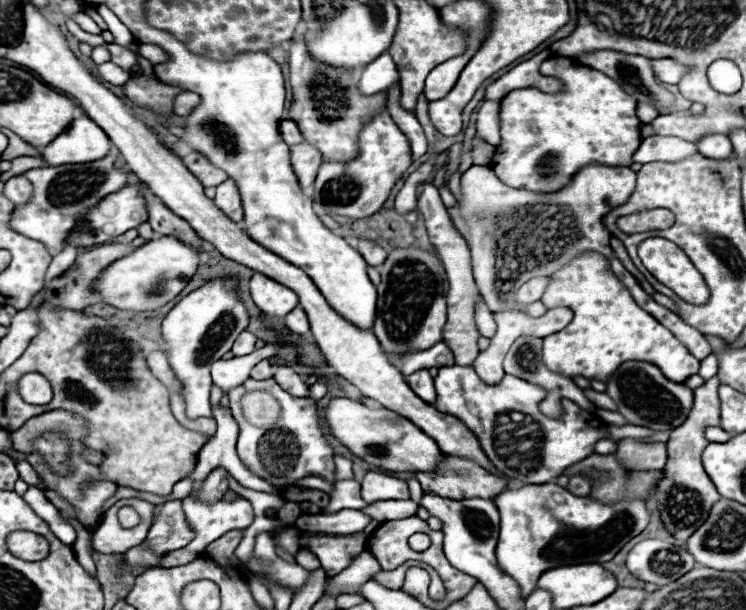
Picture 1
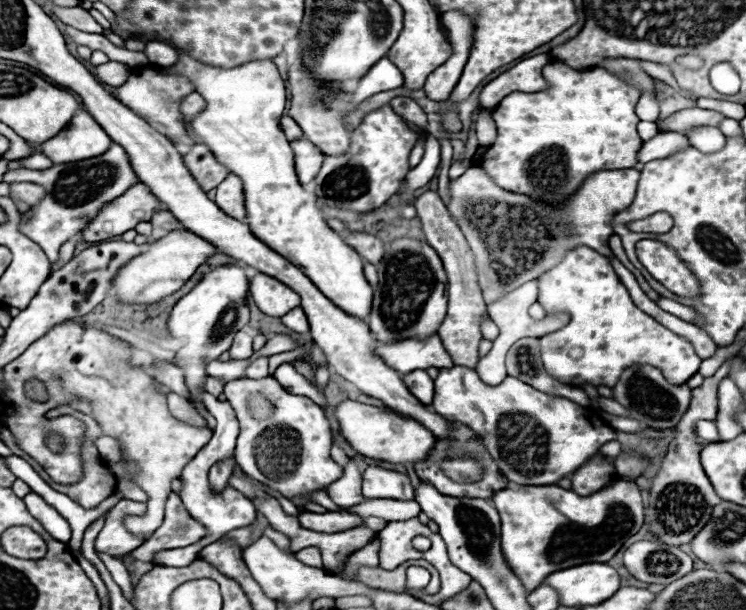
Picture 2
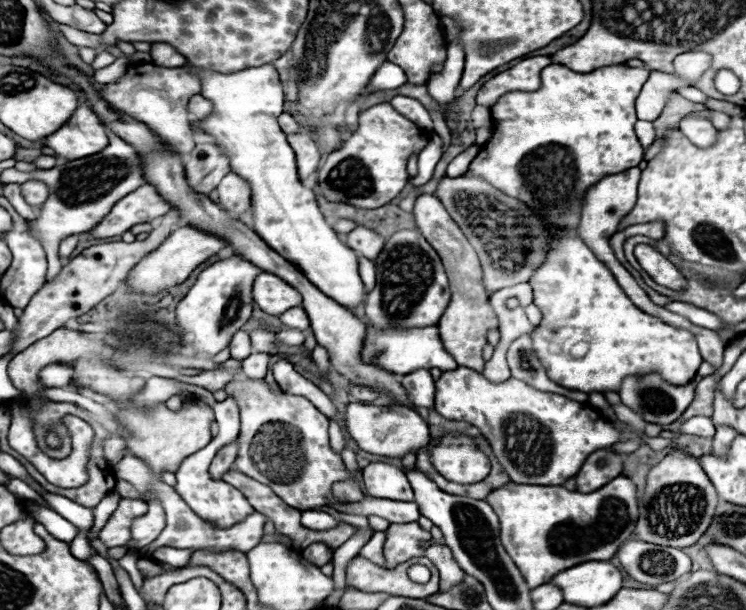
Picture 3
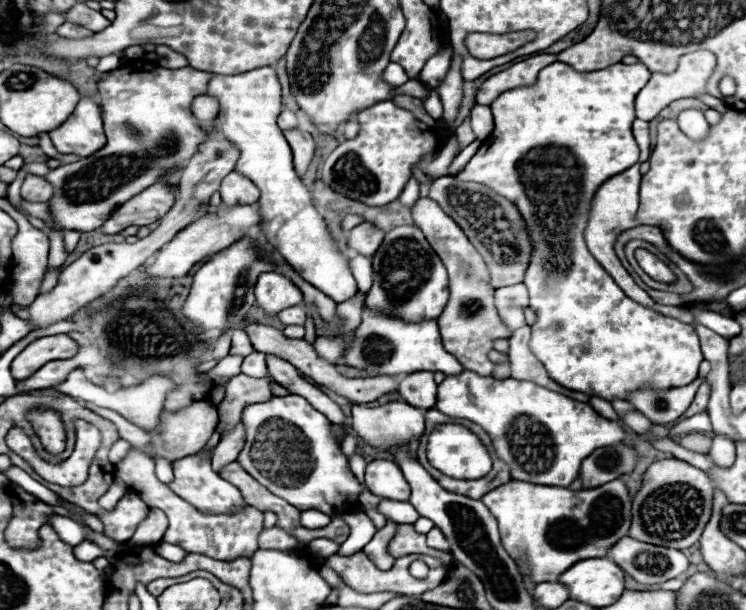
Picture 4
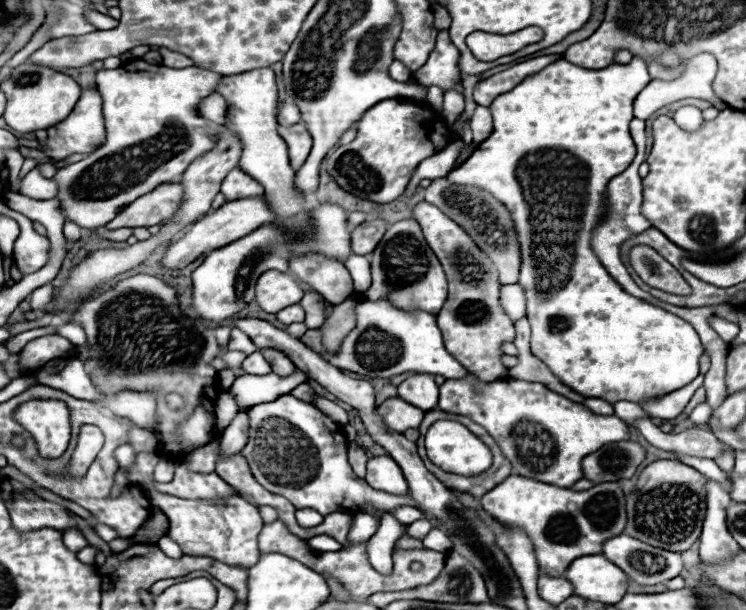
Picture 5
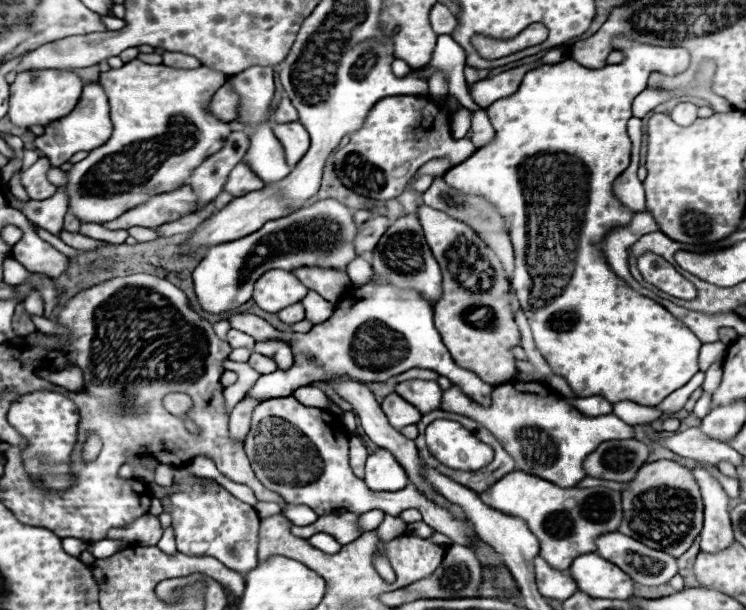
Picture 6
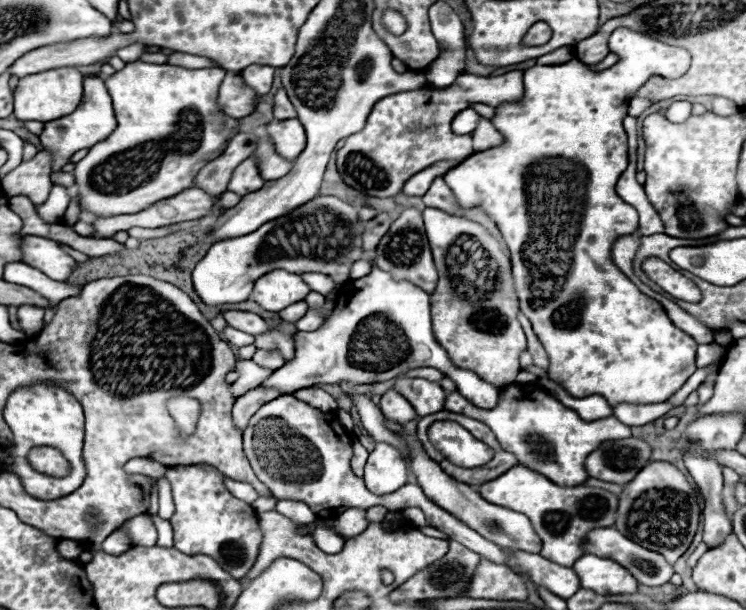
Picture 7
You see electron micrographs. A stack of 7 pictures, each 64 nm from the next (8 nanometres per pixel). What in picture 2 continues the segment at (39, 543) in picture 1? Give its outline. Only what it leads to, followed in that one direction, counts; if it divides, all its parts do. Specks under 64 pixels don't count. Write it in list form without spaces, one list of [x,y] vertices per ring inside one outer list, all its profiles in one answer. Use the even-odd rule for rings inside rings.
[[[14,526],[2,534],[2,548],[16,558],[38,560],[45,556],[47,544],[44,539],[36,538],[28,526]]]

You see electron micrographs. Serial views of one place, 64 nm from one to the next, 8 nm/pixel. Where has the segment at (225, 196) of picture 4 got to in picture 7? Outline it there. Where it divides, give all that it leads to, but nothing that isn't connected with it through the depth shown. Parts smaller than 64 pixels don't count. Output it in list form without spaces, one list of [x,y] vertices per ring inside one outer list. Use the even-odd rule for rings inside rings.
[[[248,158],[232,172],[232,180],[228,184],[228,190],[242,196],[242,194],[250,194],[250,192],[258,190],[258,186],[262,186],[262,176],[258,172],[256,160]]]

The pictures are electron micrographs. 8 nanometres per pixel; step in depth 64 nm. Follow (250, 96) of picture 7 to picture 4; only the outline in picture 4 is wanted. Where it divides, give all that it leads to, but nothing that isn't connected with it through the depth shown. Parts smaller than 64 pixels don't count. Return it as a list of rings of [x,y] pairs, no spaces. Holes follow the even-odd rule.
[[[198,96],[198,98],[194,98],[192,114],[198,120],[212,122],[214,116],[218,114],[218,100],[216,98],[210,98],[210,96]]]

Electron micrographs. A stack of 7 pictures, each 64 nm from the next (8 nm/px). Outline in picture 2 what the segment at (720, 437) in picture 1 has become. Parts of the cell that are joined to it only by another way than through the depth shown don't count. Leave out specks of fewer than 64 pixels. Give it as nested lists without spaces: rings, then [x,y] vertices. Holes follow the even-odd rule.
[[[700,420],[696,426],[698,426],[696,432],[698,432],[698,436],[700,436],[702,440],[720,442],[720,434],[718,434],[718,428],[716,428],[714,422],[710,422],[710,420]]]

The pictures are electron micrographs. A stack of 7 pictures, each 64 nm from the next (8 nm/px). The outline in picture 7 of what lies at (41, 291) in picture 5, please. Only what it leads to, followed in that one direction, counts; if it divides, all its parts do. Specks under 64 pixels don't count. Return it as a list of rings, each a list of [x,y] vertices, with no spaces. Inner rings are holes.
[[[30,304],[18,308],[18,320],[20,320],[26,336],[34,336],[34,334],[40,332],[42,318],[44,318],[44,308],[30,306]]]

